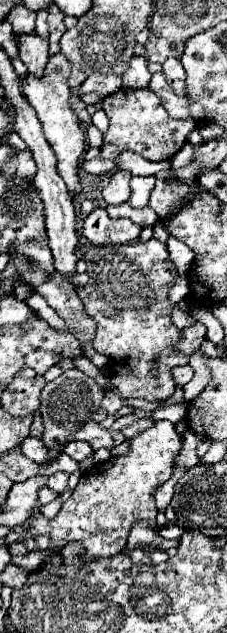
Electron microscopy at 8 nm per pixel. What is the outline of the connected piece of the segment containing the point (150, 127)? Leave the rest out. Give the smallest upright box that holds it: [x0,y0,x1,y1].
[82,88,196,176]

